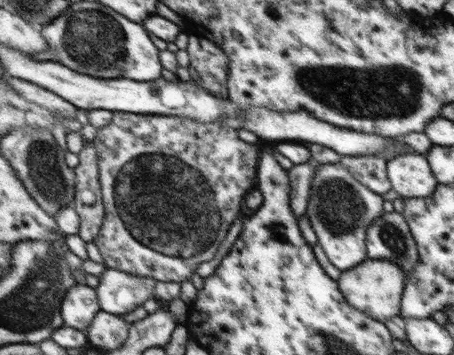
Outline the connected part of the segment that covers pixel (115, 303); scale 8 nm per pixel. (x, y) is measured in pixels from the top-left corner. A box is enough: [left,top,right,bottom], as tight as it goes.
[94,267,156,315]

